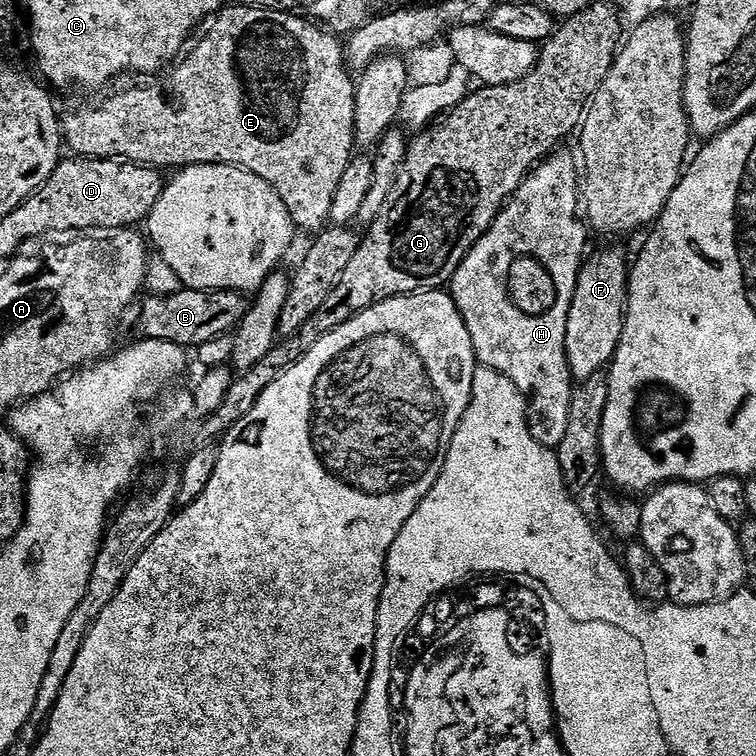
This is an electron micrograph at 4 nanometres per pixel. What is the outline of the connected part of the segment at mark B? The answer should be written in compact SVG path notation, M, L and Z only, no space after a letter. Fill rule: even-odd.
M183 288L172 295L149 295L144 299L138 320L139 335L145 339L174 342L185 350L213 343L231 333L249 306L243 293L228 289Z

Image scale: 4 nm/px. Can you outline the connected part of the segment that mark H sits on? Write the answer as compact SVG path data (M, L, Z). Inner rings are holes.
M564 151L553 152L551 156L546 157L541 164L532 169L532 173L525 178L522 186L518 186L516 193L508 200L508 203L498 214L498 218L490 226L490 230L484 235L483 243L488 244L489 252L483 252L483 247L480 246L473 248L472 253L460 263L450 281L452 301L458 306L458 314L462 314L462 322L466 322L466 330L470 330L470 342L474 346L477 361L483 367L498 370L498 374L510 378L510 382L514 382L514 386L518 386L518 390L527 398L528 429L534 442L553 450L562 442L562 438L566 434L566 422L570 419L570 402L572 401L574 381L570 374L570 366L566 362L566 318L570 314L570 302L574 298L580 265L586 259L584 247L588 244L588 236L590 237L589 229L581 216L582 176L578 171L578 160L573 153L571 156L570 153Z

